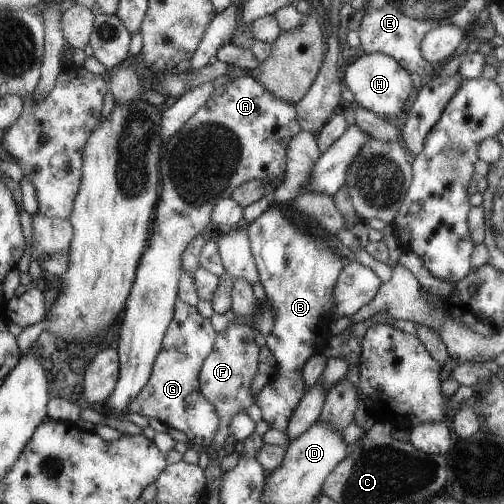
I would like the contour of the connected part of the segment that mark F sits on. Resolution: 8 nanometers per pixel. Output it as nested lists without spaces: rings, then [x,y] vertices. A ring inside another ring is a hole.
[[[229,321],[223,331],[216,332],[213,348],[201,363],[198,372],[201,394],[213,404],[218,416],[217,428],[209,446],[209,453],[212,455],[223,448],[231,418],[238,412],[246,412],[246,408],[255,403],[256,394],[252,395],[249,386],[257,370],[257,360],[259,360],[259,347],[253,339],[253,330],[247,323]]]

